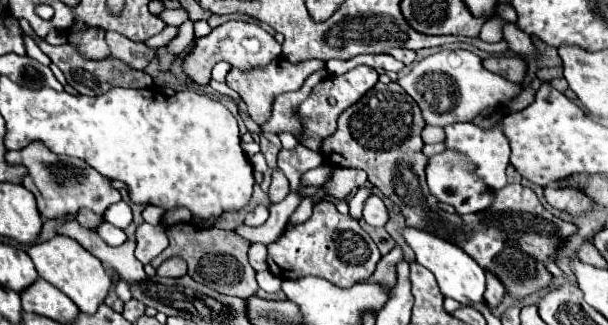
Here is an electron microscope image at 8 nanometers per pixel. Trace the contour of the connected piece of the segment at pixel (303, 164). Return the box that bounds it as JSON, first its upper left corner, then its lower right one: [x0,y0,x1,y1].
[277,145,323,191]

